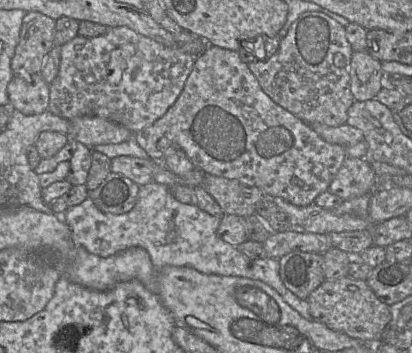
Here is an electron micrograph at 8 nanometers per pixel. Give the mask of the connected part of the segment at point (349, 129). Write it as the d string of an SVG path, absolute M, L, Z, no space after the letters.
M311 123L309 125L326 142L343 146L346 157L367 158L368 143L359 129L347 123L337 127L320 123Z

